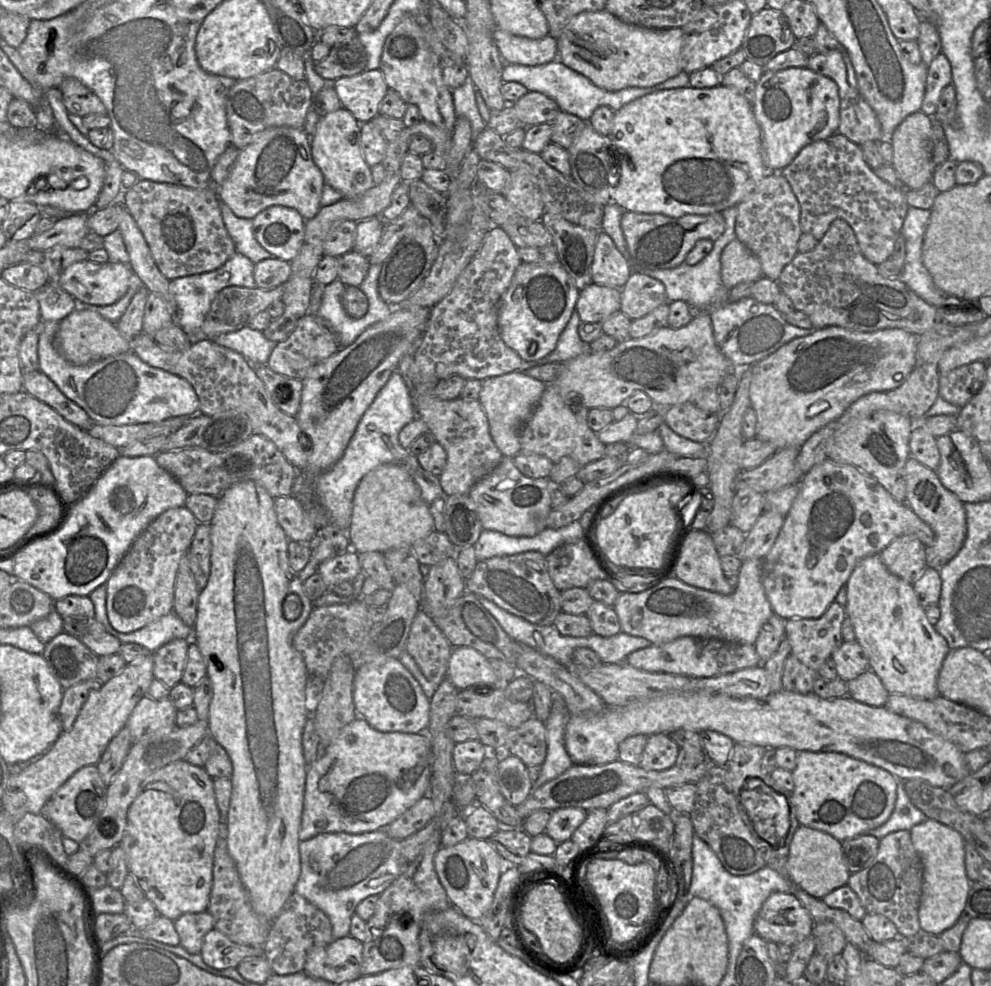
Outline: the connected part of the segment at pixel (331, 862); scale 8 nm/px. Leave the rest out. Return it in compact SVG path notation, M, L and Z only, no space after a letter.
M388 828L360 834L321 833L300 841L300 875L294 892L307 899L328 916L334 939L350 936L351 918L359 903L369 896L380 895L405 873L409 863L402 855L401 841L392 838L388 833Z

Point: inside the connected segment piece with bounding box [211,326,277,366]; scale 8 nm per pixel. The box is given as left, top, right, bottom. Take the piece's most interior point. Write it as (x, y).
(252, 344)

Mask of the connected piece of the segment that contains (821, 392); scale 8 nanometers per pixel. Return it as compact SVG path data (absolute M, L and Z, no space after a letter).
M828 326L789 341L751 366L749 397L757 416L755 438L774 445L777 450L800 448L812 434L840 417L860 397L901 386L915 367L917 347L918 337L899 328L857 332Z

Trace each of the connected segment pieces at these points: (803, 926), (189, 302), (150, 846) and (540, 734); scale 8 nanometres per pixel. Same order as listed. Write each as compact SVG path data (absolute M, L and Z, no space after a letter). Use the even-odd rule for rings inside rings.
M773 892L754 920L754 933L767 942L794 947L812 934L814 921L792 893Z
M236 252L224 265L214 271L184 276L169 282L169 289L174 295L176 302L175 323L190 338L192 344L199 340L208 339L201 332L201 326L210 310L212 302L221 290L230 286L257 287L254 279L254 267L255 264L249 258Z
M184 759L178 760L154 771L142 781L136 798L128 808L126 827L119 845L125 852L128 872L137 878L158 915L175 921L185 913L199 913L208 909L219 828L220 813L213 779L203 767L194 766Z
M536 717L508 732L505 752L519 757L527 766L542 766L547 750L546 724Z

